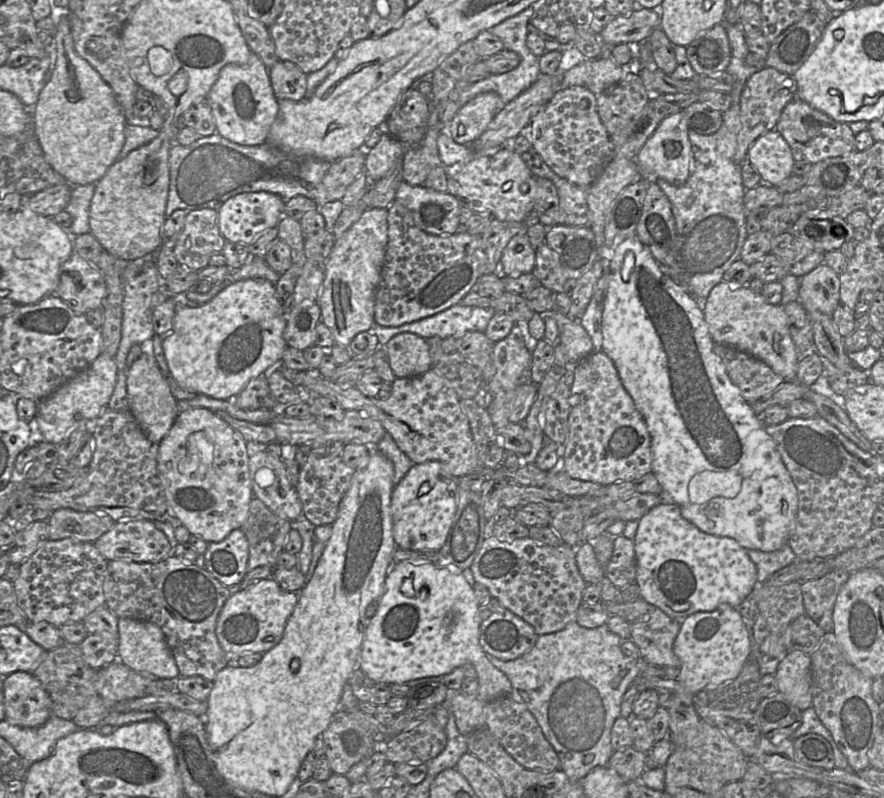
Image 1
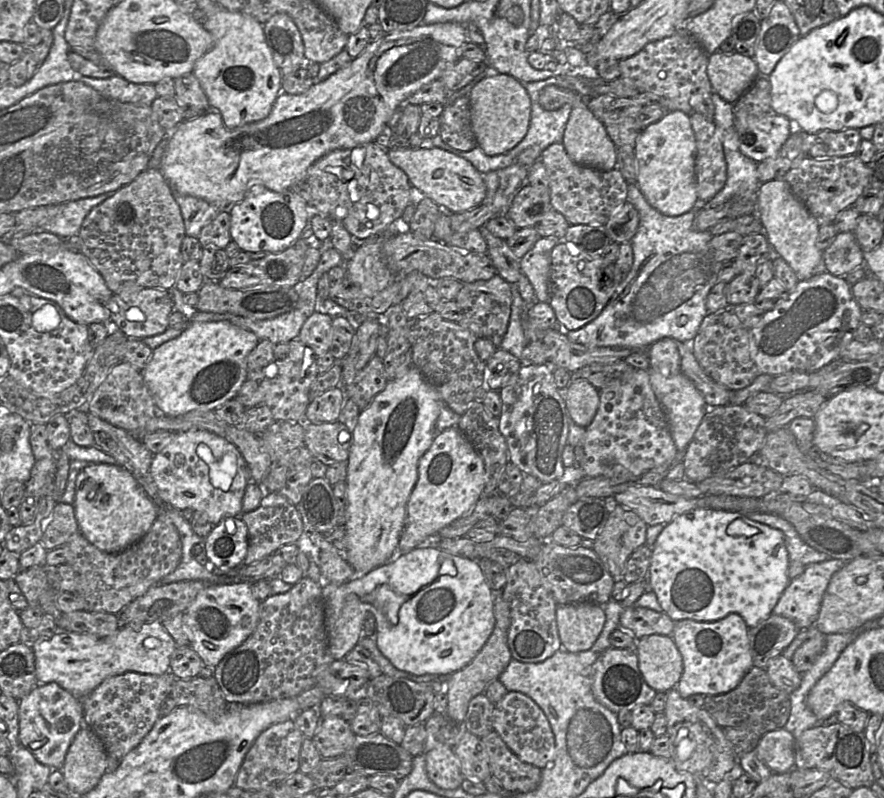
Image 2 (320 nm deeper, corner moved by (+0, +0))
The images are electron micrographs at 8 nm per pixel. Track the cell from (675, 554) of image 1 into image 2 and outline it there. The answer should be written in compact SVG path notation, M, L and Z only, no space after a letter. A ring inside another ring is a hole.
M694 509L675 517L652 547L648 581L661 607L673 621L718 621L731 613L742 616L749 628L773 614L790 583L790 564L782 531L748 519L743 513L717 509Z

